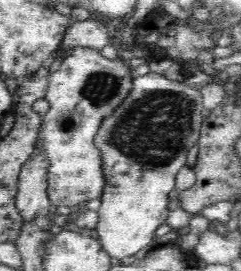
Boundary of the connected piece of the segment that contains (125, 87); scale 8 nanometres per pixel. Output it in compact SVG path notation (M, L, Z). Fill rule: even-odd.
M76 46L71 50L67 58L59 64L59 68L48 76L45 97L49 103L49 109L42 118L38 132L38 140L47 151L49 157L49 184L47 188L51 204L59 206L74 207L83 206L91 199L98 198L104 185L102 174L100 174L100 158L92 145L92 136L113 107L116 107L123 98L128 98L131 90L132 70L122 60L112 60L103 57L97 49L91 47Z

